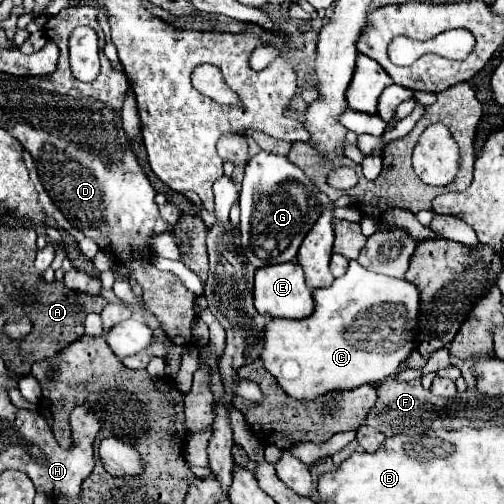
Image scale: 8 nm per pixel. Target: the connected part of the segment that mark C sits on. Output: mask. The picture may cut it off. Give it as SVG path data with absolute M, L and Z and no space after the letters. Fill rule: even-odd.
M351 261L343 277L337 277L329 287L313 289L313 299L315 311L309 319L271 319L265 331L265 349L261 359L265 369L277 377L287 395L295 399L315 399L325 391L355 389L365 383L373 385L395 375L399 367L403 367L405 359L413 353L421 305L421 291L417 291L413 283L365 271L365 267L361 267L357 261Z

